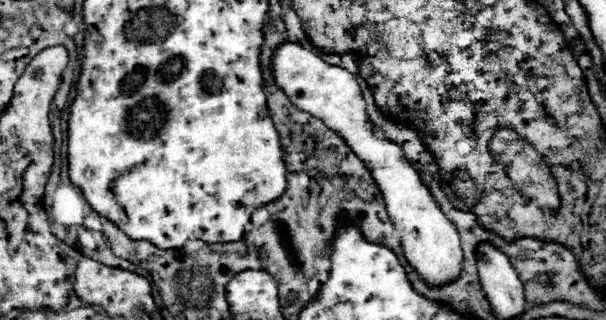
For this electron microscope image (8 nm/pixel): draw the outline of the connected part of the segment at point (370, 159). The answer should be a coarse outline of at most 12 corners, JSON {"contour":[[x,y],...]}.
{"contour":[[300,43],[276,49],[288,99],[366,163],[430,285],[462,269],[454,223],[402,147],[356,77]]}

